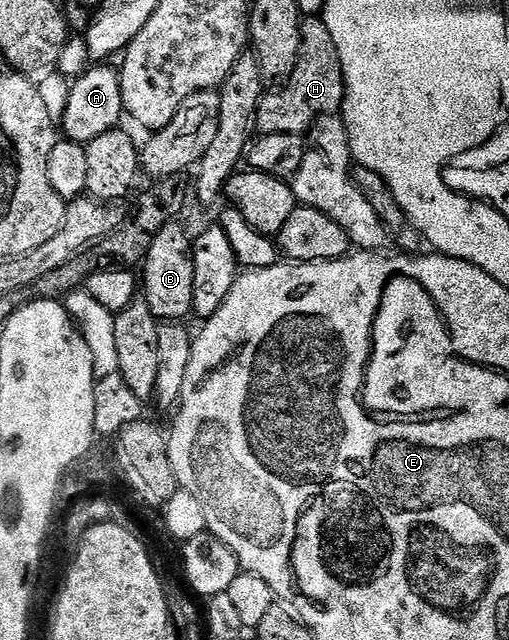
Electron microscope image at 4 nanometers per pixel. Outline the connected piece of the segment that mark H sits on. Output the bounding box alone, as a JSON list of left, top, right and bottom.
[256,16,345,136]

